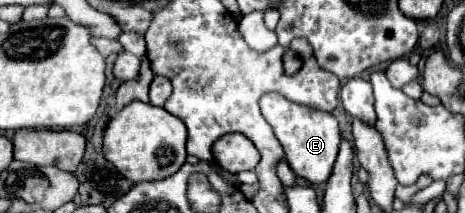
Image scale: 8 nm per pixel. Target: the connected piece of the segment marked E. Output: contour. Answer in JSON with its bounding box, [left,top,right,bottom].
[260,93,340,185]

